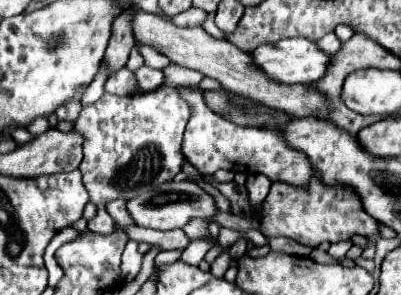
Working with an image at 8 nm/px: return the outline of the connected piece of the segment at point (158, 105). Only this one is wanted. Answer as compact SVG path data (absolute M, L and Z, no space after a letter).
M160 87L146 93L136 93L128 97L118 95L102 95L96 103L84 105L74 129L84 135L84 159L79 165L82 171L82 183L90 195L90 201L96 205L98 213L94 219L88 221L88 229L96 233L108 233L112 231L114 223L106 213L106 203L114 199L132 199L152 187L158 187L166 181L172 181L176 173L180 173L180 165L184 161L184 155L180 151L182 135L186 129L186 123L190 121L190 105L178 95L172 87Z

